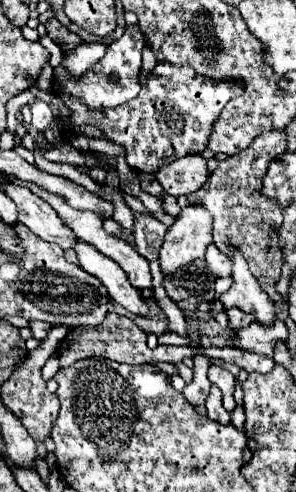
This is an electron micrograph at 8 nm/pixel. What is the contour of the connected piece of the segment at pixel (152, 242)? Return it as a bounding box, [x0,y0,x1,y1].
[133,214,167,262]

